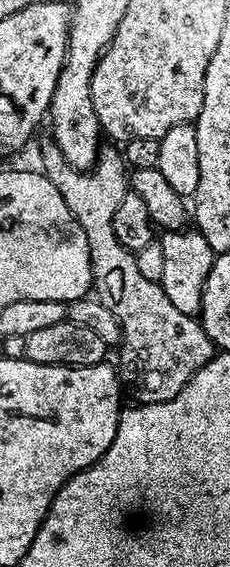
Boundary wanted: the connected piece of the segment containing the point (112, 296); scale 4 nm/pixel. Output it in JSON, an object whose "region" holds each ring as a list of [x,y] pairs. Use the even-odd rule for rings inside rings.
{"region":[[[45,139],[40,145],[40,161],[44,164],[42,166],[44,176],[50,179],[50,183],[54,183],[54,187],[58,187],[62,199],[66,199],[66,207],[70,207],[82,231],[86,231],[86,243],[92,252],[92,284],[95,296],[103,305],[110,307],[110,311],[114,311],[120,324],[122,344],[118,349],[120,352],[118,372],[121,382],[127,388],[128,385],[132,388],[132,393],[136,396],[135,400],[140,403],[174,399],[190,383],[191,377],[211,360],[214,346],[199,320],[190,315],[182,315],[182,311],[178,311],[178,307],[170,303],[159,280],[139,271],[136,262],[137,254],[124,247],[118,241],[118,235],[114,233],[114,215],[117,214],[124,196],[130,192],[130,173],[126,168],[123,152],[115,144],[105,144],[95,165],[85,171],[73,167],[62,155],[55,141]]]}

